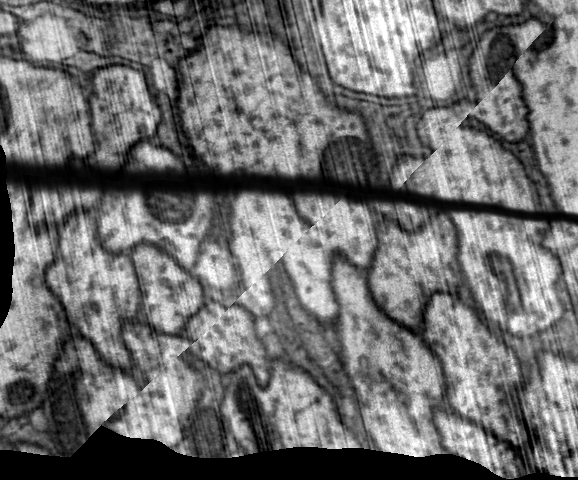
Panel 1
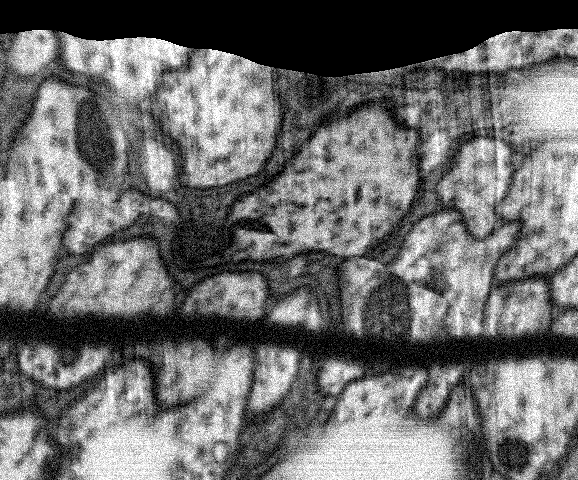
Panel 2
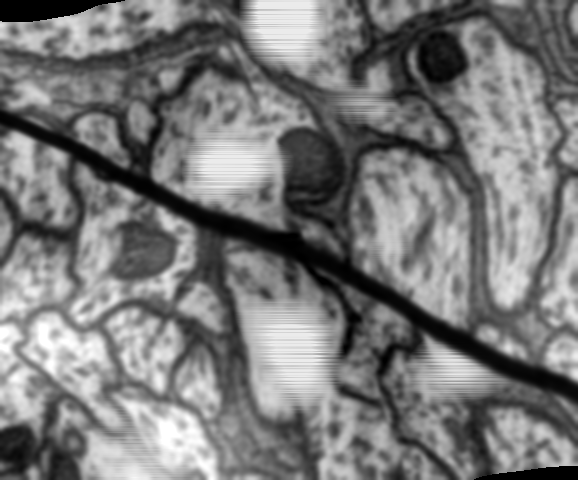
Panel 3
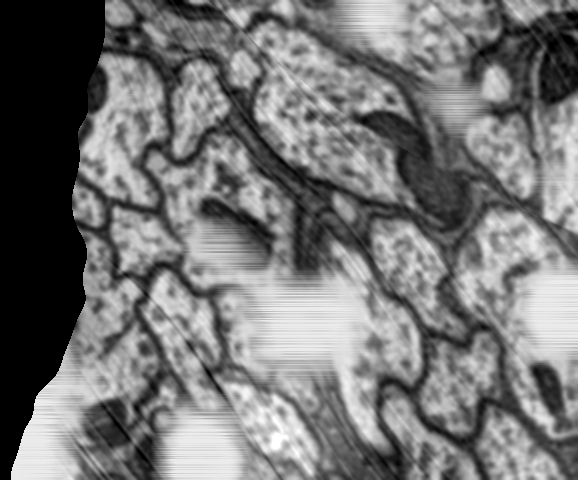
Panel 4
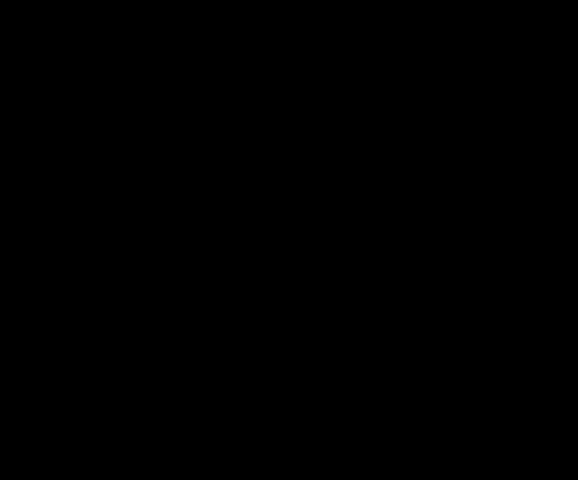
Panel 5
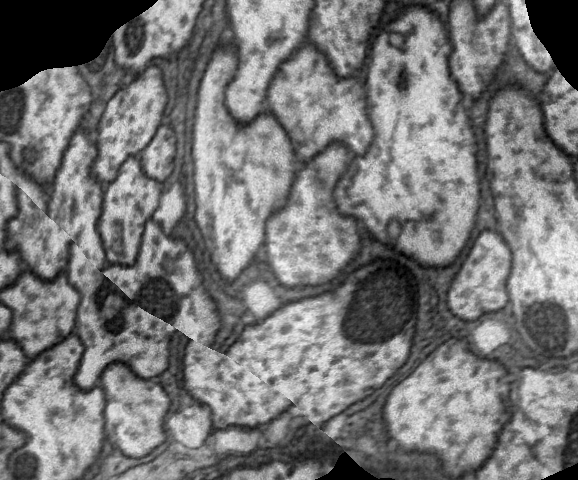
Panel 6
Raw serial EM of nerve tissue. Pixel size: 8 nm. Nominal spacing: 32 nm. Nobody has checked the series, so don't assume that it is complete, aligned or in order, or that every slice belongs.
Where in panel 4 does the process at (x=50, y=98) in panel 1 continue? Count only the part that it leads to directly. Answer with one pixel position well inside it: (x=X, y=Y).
(x=128, y=113)

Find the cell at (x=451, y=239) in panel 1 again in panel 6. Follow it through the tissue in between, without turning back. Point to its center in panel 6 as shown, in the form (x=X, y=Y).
(x=316, y=106)

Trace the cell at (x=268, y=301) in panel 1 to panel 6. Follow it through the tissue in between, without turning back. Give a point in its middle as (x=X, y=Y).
(x=159, y=157)

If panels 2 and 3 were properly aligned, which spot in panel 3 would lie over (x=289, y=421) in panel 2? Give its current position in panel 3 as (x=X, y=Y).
(x=249, y=434)

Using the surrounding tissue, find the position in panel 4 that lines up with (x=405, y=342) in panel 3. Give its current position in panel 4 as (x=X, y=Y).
(x=492, y=390)

